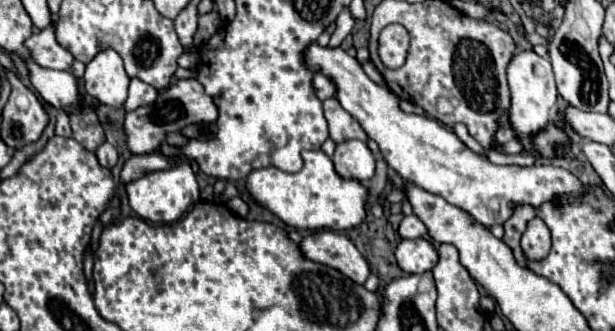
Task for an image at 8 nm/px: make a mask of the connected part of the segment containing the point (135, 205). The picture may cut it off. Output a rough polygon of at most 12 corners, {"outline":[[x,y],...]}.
{"outline":[[187,162],[125,186],[145,220],[175,222],[199,200]]}

